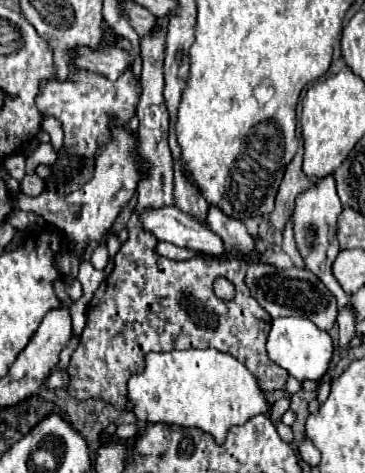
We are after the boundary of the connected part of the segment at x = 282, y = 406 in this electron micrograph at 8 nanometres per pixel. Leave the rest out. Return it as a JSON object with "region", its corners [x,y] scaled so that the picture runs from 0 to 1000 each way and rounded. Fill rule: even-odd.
{"region":[[[767,841],[762,850],[751,850],[745,858],[740,858],[740,871],[734,871],[734,884],[740,884],[740,892],[756,901],[762,892],[767,892],[767,884],[773,884],[773,875],[789,867],[789,854],[795,854],[795,846],[789,841]]]}

